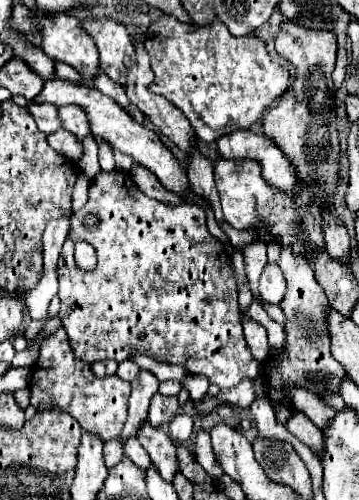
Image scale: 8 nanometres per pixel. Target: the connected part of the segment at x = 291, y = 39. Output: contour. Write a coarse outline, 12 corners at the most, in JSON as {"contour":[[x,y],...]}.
{"contour":[[282,21],[294,65],[264,117],[300,173],[274,191],[248,159],[214,161],[224,219],[310,257],[324,249],[340,139],[334,31]]}

